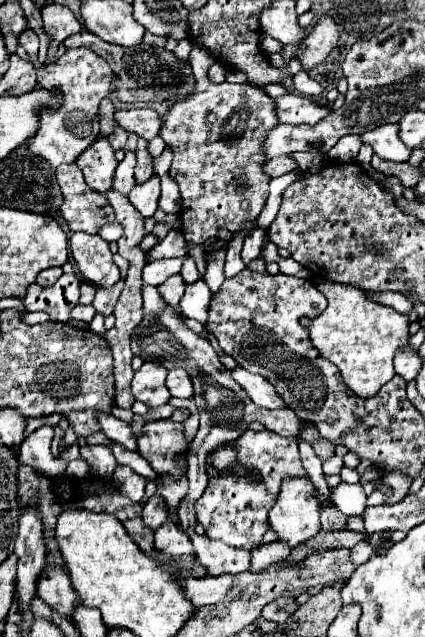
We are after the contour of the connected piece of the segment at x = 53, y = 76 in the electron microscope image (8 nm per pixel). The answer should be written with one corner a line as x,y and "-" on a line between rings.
26,28
22,32
22,46
30,56
30,62
36,68
38,74
38,84
42,88
60,88
64,94
64,104
58,112
54,114
44,114
40,120
38,134
32,138
28,144
30,152
44,158
54,170
60,164
72,164
96,138
98,138
98,106
104,96
110,92
110,78
112,78
112,68
104,58
100,58
94,50
80,46
80,48
70,48
66,50
56,62
52,64
40,64
38,62
38,36
32,28

